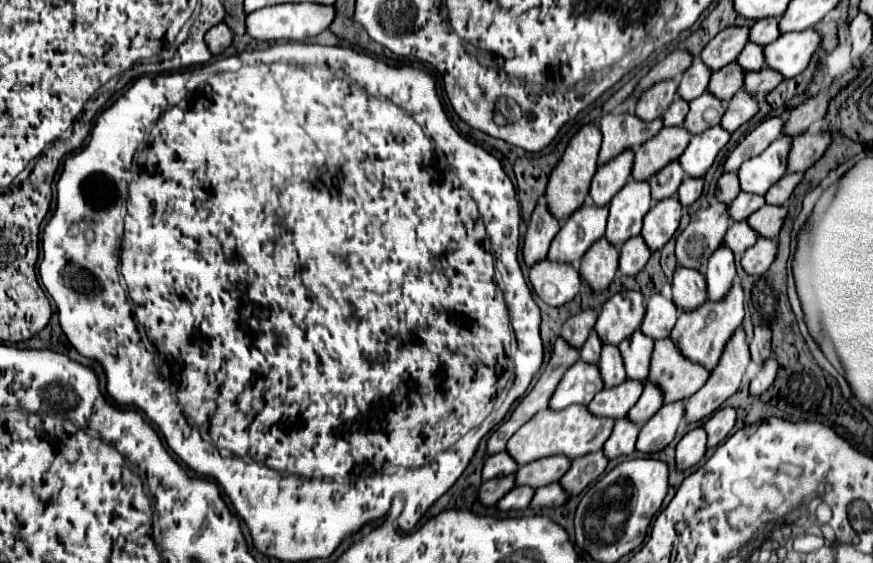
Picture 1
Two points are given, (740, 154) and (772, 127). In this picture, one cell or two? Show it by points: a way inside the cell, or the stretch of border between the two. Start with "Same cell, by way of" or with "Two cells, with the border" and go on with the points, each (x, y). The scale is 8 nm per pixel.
Same cell, by way of (755, 137)

